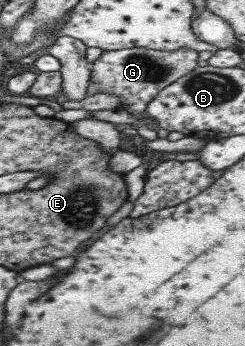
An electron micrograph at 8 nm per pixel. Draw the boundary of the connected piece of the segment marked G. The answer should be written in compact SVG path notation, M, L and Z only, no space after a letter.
M134 47L102 51L99 57L89 64L90 78L86 87L86 95L93 95L98 91L101 93L112 93L118 97L118 109L125 109L135 119L142 119L145 106L157 95L157 92L161 91L161 88L167 87L170 83L177 81L181 76L191 72L195 69L197 63L197 52L195 50L186 50L185 48L175 51L161 51L144 47Z

